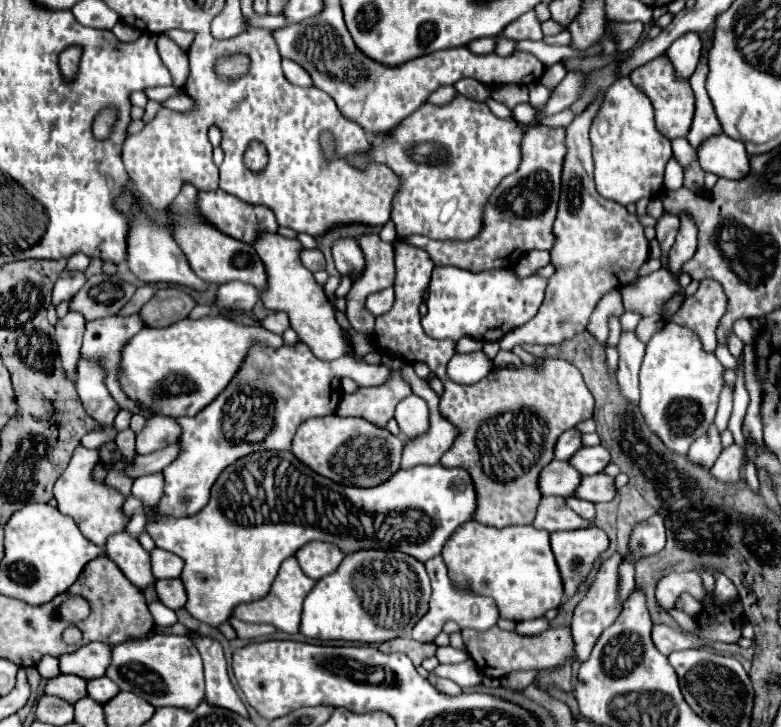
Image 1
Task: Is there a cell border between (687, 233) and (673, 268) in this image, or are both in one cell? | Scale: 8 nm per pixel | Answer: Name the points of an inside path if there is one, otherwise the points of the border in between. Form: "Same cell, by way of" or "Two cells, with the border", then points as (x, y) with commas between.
Same cell, by way of (682, 250)

